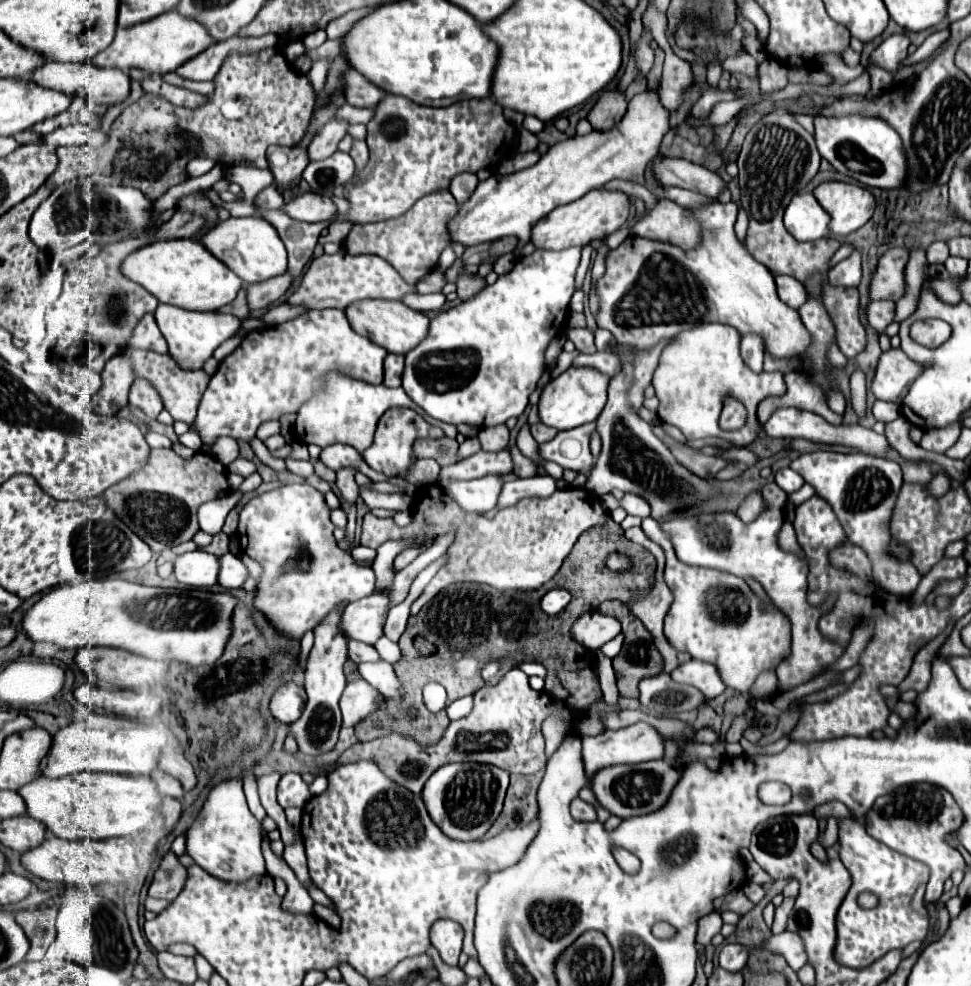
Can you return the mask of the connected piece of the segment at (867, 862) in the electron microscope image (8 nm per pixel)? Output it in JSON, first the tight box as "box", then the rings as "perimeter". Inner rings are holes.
{"box":[834,818,930,968],"perimeter":[[[838,818],[838,830],[840,860],[852,876],[852,886],[838,912],[838,942],[834,956],[838,956],[840,964],[850,968],[866,968],[890,950],[902,950],[910,942],[928,936],[930,918],[924,906],[928,868],[868,836],[864,824],[856,818]],[[862,892],[874,894],[878,906],[862,908],[856,900]]]}

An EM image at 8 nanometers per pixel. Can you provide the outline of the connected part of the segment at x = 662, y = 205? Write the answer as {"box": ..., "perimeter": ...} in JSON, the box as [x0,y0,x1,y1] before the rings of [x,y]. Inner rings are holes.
{"box":[630,200,700,248],"perimeter":[[[658,200],[652,212],[630,228],[630,234],[654,240],[670,240],[682,248],[692,248],[698,242],[700,230],[698,224],[688,218],[688,212],[682,206],[670,200]]]}

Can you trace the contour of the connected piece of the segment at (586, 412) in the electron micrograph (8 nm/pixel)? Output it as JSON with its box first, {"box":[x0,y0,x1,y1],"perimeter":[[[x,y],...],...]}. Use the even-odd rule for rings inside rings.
{"box":[538,366,608,430],"perimeter":[[[570,366],[566,372],[562,372],[558,378],[546,384],[542,390],[538,408],[540,408],[540,422],[546,426],[552,426],[556,430],[570,430],[574,426],[582,426],[588,422],[596,422],[600,416],[604,402],[606,402],[606,388],[608,388],[608,376],[600,374],[594,368],[574,368]]]}

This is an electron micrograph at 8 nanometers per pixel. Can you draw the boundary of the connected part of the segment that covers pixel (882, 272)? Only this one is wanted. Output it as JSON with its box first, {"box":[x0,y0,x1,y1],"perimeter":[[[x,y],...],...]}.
{"box":[870,248,908,300],"perimeter":[[[892,248],[888,250],[876,268],[870,284],[872,300],[898,300],[904,294],[904,266],[908,262],[908,250]]]}

